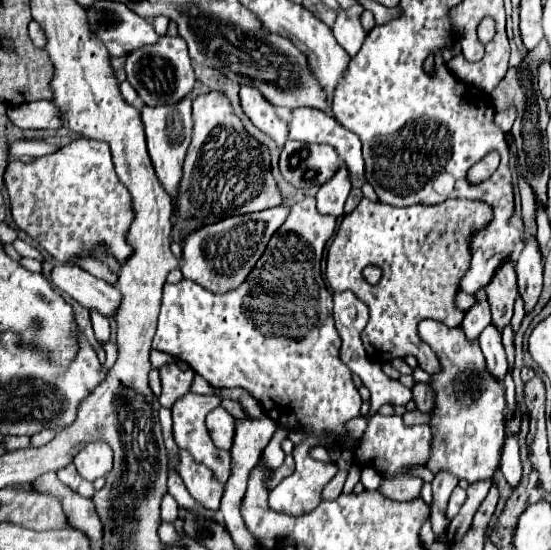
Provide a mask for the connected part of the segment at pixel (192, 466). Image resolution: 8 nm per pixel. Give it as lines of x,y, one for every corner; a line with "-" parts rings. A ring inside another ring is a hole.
179,449
177,457
179,457
177,473
181,475
181,479
187,487
187,491
191,493
191,497
199,505
217,511
225,485
219,483
219,479
213,475
213,471
209,467
201,465
201,463
195,463
195,459
191,459
191,455
187,451

